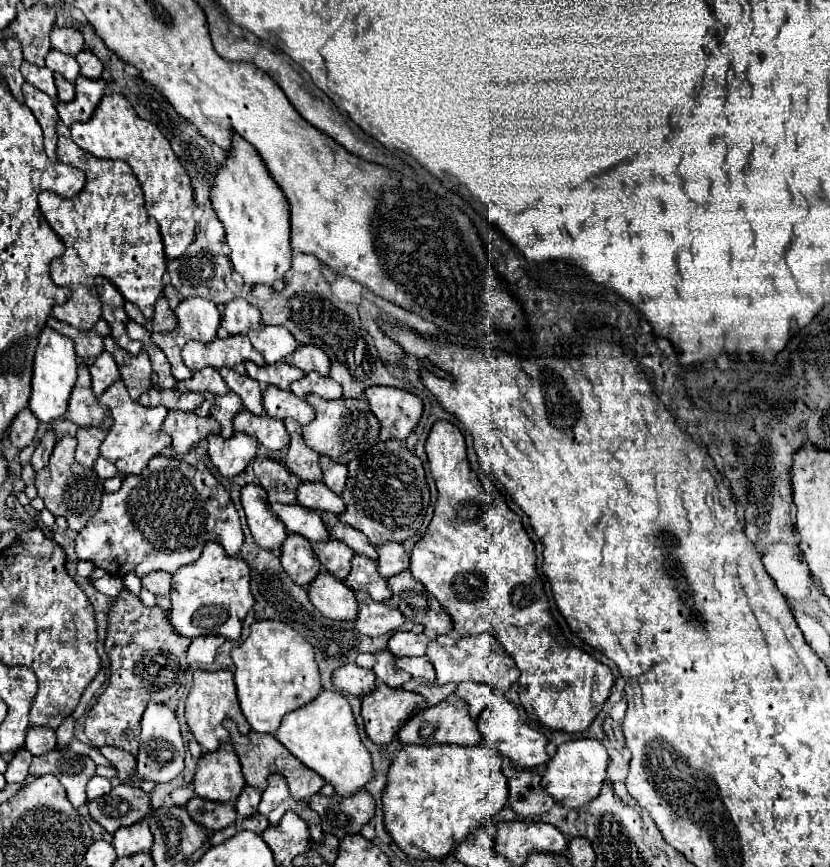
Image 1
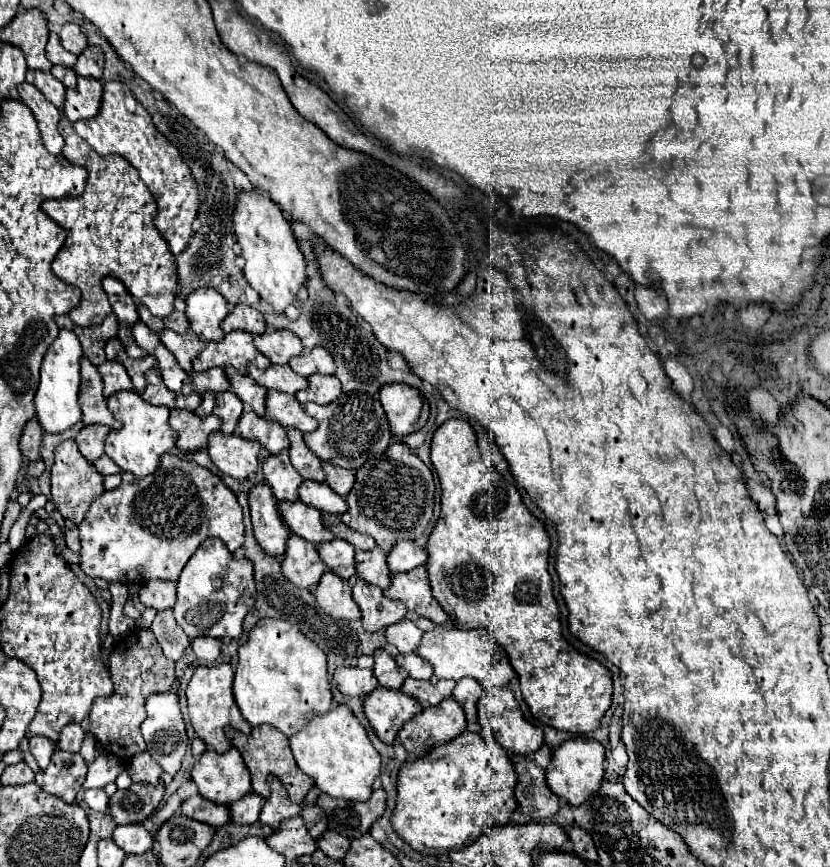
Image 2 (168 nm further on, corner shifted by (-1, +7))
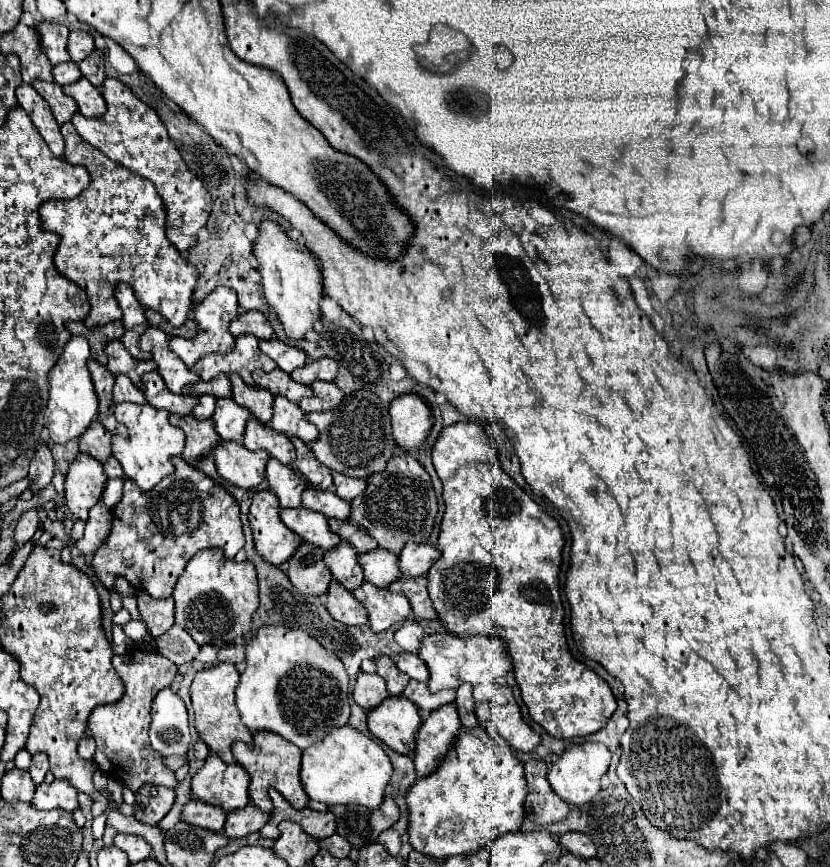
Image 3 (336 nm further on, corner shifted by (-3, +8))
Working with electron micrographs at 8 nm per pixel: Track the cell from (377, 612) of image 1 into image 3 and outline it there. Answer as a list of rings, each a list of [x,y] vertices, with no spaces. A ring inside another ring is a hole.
[[[363,582],[353,596],[367,608],[373,632],[383,632],[393,624],[401,624],[411,612],[411,606],[403,594],[393,594],[387,588],[377,588],[369,582]]]

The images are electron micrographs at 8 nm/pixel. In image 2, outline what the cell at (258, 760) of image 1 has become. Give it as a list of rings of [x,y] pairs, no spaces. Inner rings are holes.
[[[261,725],[261,727],[253,727],[253,731],[251,731],[249,737],[247,737],[247,735],[241,735],[237,729],[231,729],[231,727],[227,727],[225,733],[227,733],[231,745],[239,749],[239,753],[241,753],[241,757],[243,757],[243,761],[245,761],[249,773],[251,773],[253,791],[255,791],[259,797],[263,797],[263,799],[269,797],[267,777],[269,777],[269,775],[275,775],[275,777],[279,777],[279,781],[285,785],[285,789],[287,789],[287,793],[289,793],[289,797],[291,797],[293,803],[301,803],[301,801],[305,799],[307,791],[313,787],[313,779],[309,779],[309,777],[297,767],[297,763],[295,763],[295,759],[293,759],[293,753],[291,753],[291,747],[289,747],[289,739],[287,739],[281,731],[277,731],[275,727],[269,727],[269,725]]]

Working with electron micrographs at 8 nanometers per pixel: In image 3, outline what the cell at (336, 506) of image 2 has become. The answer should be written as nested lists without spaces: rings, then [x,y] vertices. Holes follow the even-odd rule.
[[[313,486],[303,492],[303,506],[337,520],[347,520],[351,514],[351,506],[347,500],[339,498],[333,490],[319,490]]]

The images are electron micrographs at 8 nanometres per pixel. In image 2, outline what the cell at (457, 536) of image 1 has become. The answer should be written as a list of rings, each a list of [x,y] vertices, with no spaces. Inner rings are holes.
[[[465,419],[445,421],[433,435],[431,461],[441,481],[441,517],[427,541],[429,581],[439,605],[459,629],[487,629],[507,651],[509,663],[519,675],[519,687],[531,715],[559,731],[591,733],[611,707],[611,673],[595,659],[575,651],[561,635],[559,607],[553,597],[553,583],[547,571],[551,539],[545,523],[539,521],[521,501],[521,493],[505,479],[487,471],[481,459],[473,427]]]

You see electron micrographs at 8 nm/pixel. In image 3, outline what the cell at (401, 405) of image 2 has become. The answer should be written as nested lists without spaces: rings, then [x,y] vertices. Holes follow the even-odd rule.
[[[401,394],[395,398],[395,402],[391,402],[389,414],[393,424],[393,438],[401,448],[411,452],[425,442],[433,420],[431,410],[423,398],[417,394]]]

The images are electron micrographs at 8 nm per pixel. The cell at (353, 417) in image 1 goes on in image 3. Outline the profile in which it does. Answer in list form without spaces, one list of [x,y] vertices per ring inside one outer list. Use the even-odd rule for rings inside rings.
[[[369,390],[349,394],[335,410],[327,410],[323,414],[311,412],[307,418],[319,428],[319,438],[311,444],[311,450],[315,458],[333,472],[353,478],[367,478],[373,472],[381,472],[393,456],[395,440],[391,436],[389,410]]]

